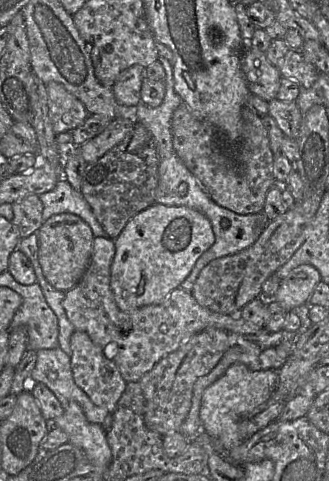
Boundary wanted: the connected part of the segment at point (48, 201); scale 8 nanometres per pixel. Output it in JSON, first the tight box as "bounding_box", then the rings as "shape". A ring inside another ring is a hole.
{"bounding_box":[38,180,107,238],"shape":[[[59,180],[51,191],[38,195],[42,204],[42,221],[51,216],[69,213],[79,216],[91,228],[94,238],[107,237],[100,223],[95,218],[89,204],[80,191],[72,188],[66,180]]]}

